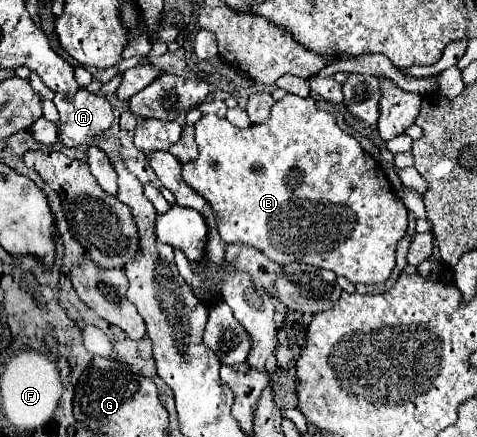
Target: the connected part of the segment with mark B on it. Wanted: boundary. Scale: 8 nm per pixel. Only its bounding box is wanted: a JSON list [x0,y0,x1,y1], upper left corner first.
[181,94,407,284]

